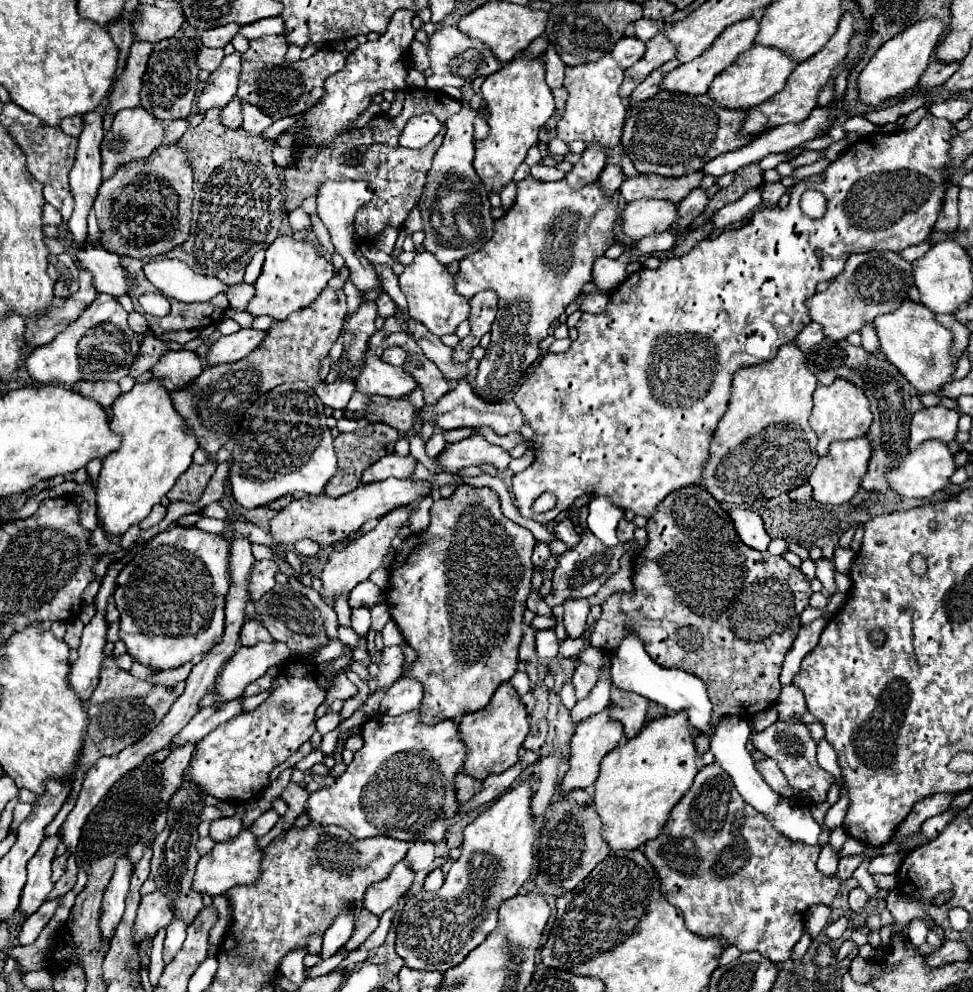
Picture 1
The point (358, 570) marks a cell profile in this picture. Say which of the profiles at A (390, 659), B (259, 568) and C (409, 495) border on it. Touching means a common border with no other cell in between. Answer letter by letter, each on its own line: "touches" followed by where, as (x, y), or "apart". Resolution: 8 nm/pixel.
A: apart
B: apart
C: touches (394, 509)

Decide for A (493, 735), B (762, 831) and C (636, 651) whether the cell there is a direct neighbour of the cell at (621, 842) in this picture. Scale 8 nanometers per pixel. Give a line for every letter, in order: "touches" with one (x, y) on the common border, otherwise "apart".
A: apart
B: touches (672, 809)
C: touches (687, 718)

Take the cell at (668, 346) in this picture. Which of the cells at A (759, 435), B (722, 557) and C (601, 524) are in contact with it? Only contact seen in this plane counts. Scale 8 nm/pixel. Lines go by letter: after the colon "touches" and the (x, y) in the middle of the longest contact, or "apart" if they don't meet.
A: touches (728, 402)
B: touches (673, 491)
C: touches (610, 501)

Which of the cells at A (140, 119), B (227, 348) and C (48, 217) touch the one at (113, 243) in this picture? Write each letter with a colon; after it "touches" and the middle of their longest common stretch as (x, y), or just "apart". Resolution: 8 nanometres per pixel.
A: touches (131, 161)
B: apart
C: apart

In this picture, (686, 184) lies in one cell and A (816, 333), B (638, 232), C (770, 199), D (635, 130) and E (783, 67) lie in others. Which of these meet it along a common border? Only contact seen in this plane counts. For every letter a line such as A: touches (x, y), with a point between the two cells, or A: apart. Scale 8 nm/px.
A: apart
B: touches (653, 199)
C: apart
D: touches (667, 176)
E: apart

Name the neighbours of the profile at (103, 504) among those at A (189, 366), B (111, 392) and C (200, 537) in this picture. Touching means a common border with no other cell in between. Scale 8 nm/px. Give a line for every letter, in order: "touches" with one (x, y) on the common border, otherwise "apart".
A: touches (161, 383)
B: touches (114, 401)
C: apart

